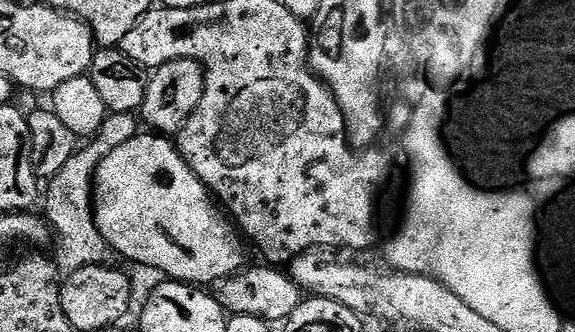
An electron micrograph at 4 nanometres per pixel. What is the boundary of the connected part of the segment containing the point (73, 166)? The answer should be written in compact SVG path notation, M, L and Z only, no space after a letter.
M112 112L108 114L106 121L104 121L99 134L92 136L86 143L88 143L84 149L83 146L78 148L73 157L66 161L65 165L56 173L45 189L43 202L45 201L45 212L43 212L44 218L48 222L48 226L51 227L55 236L55 246L57 245L57 257L54 256L54 263L58 272L64 276L73 274L79 268L100 266L106 262L107 246L109 246L108 240L101 237L100 230L95 225L95 217L93 210L93 180L96 168L99 167L101 161L105 159L117 147L117 145L123 145L125 141L129 141L135 135L140 134L141 123L134 114L117 114Z

